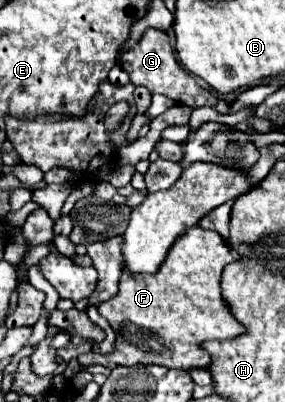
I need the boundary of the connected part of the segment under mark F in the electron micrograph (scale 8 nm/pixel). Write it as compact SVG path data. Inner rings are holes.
M193 226L173 242L173 248L169 248L165 262L155 274L133 274L125 268L117 296L99 304L99 314L117 334L115 348L109 354L91 350L77 358L79 364L83 368L93 364L107 368L115 368L117 364L159 364L183 370L209 366L209 354L199 348L199 342L235 338L245 332L223 302L219 286L223 266L233 260L231 250L217 232Z

